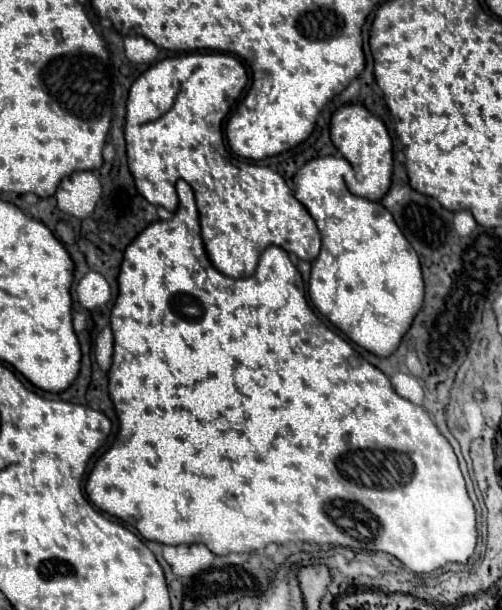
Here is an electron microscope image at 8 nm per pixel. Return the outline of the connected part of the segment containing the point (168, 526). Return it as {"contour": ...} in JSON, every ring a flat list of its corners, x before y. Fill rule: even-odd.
{"contour":[[176,182,180,206,168,222,150,224,124,252,118,284,120,296,110,314,114,330,114,358,108,372,110,398,120,418,120,432,114,446,92,468,86,492,96,508,134,526,144,540,160,544,206,544,216,556,250,554,268,544,314,542,334,544,366,552,386,552,398,558,414,574,428,574,446,564,466,564,476,548,476,514,466,494,464,476,458,468,450,442,440,434,422,406,396,394,390,378,364,360,342,336,332,332,308,306,304,282,288,254,280,246,268,246,250,278,228,278,218,272,204,250,200,236,198,208,188,182]]}

